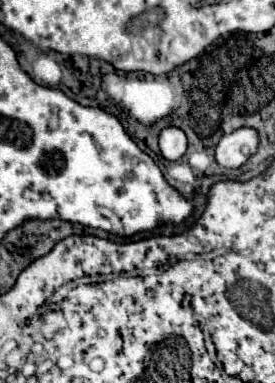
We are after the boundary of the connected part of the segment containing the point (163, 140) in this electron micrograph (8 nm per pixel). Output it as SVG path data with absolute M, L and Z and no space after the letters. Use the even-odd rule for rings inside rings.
M175 126L165 128L165 130L159 134L159 148L161 148L161 154L163 154L167 160L171 160L171 162L179 160L179 158L185 154L185 150L187 150L185 132L179 130L179 128L175 128Z

